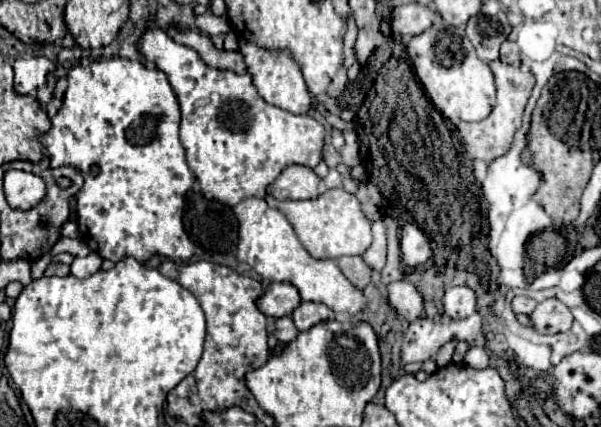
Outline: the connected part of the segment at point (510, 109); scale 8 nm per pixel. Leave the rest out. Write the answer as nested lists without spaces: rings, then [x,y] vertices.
[[[497,59],[497,61],[491,61],[489,67],[493,69],[495,83],[497,83],[497,103],[493,105],[491,115],[485,117],[483,121],[479,121],[479,123],[459,123],[459,127],[457,127],[459,135],[463,139],[463,145],[467,149],[467,155],[471,159],[481,159],[485,163],[503,155],[509,149],[515,131],[521,125],[525,103],[527,103],[527,99],[531,95],[531,89],[535,85],[533,73],[529,73],[529,71],[525,73],[517,65],[507,65],[507,63],[501,63]]]

